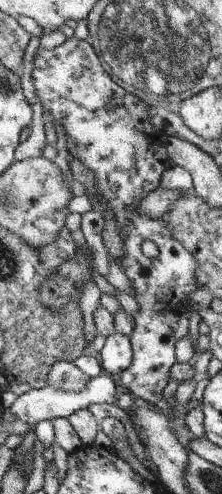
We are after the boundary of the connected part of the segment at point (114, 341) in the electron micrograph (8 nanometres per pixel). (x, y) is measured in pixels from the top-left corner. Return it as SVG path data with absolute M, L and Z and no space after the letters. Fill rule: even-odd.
M114 330L112 335L105 337L104 344L97 353L97 358L102 372L108 375L119 375L131 363L129 337L124 337Z

